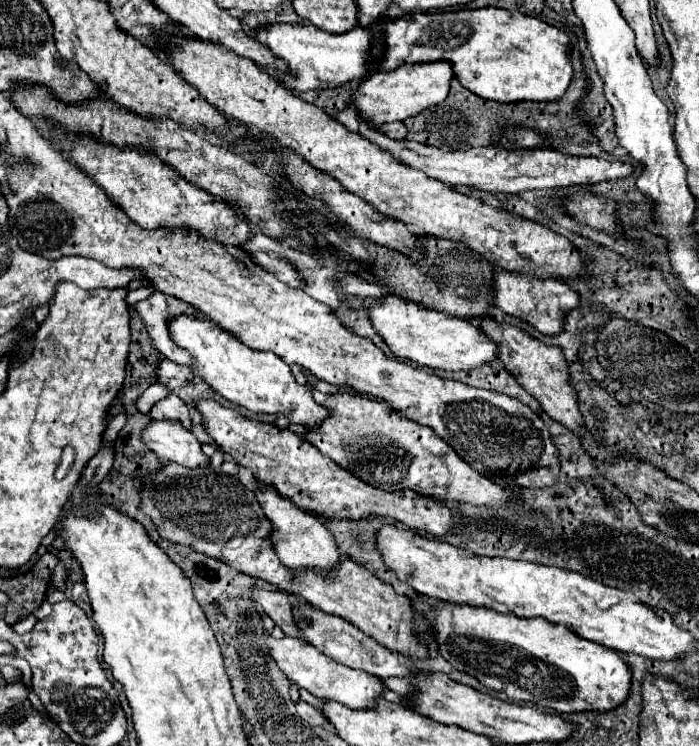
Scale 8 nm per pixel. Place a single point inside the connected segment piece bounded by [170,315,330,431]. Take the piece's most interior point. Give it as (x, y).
(259, 381)

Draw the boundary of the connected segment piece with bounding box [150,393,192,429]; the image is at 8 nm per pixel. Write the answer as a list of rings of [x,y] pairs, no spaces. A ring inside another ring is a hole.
[[[170,393],[162,401],[158,401],[150,409],[150,417],[162,419],[162,421],[180,421],[186,429],[192,427],[192,415],[190,415],[186,403],[178,395],[174,395],[174,393]]]

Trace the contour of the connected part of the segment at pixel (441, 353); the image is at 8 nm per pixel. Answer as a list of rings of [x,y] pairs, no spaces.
[[[384,289],[382,301],[364,301],[370,309],[370,319],[382,339],[388,343],[394,355],[410,359],[420,367],[440,369],[440,371],[470,371],[492,365],[498,361],[498,343],[490,341],[480,327],[470,323],[468,319],[450,317],[440,311],[430,311],[412,301],[404,301],[400,297],[390,295]]]

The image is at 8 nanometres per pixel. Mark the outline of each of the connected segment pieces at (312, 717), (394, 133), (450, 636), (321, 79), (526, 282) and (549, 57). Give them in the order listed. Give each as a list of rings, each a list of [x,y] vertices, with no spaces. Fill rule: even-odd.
[[[298,701],[298,703],[296,703],[296,711],[298,711],[298,715],[300,715],[308,725],[318,725],[318,727],[328,727],[328,725],[330,725],[330,721],[326,721],[326,717],[322,717],[322,713],[320,713],[318,709],[310,707],[310,705],[304,703],[304,701]]]
[[[394,121],[394,123],[386,123],[380,127],[380,131],[384,131],[388,137],[392,139],[406,139],[406,125],[402,121]]]
[[[440,603],[428,613],[430,623],[438,633],[440,655],[458,671],[476,677],[482,685],[494,691],[504,691],[514,701],[534,703],[542,709],[554,709],[558,713],[576,711],[612,711],[630,697],[632,675],[630,665],[624,663],[618,651],[600,643],[592,643],[574,635],[564,625],[550,625],[542,619],[520,619],[510,613],[494,613],[492,609],[478,609],[468,605]]]
[[[268,25],[258,29],[256,39],[270,47],[276,57],[282,57],[290,71],[288,73],[272,73],[278,77],[284,87],[294,91],[310,91],[310,89],[326,89],[348,83],[352,79],[366,77],[370,69],[370,43],[372,31],[356,27],[354,31],[332,35],[314,25]]]
[[[498,269],[498,277],[494,281],[496,285],[496,299],[494,305],[502,309],[504,313],[518,317],[520,321],[530,323],[534,329],[538,329],[544,335],[558,335],[564,329],[566,315],[580,305],[580,293],[574,291],[568,283],[560,279],[540,279],[540,277],[528,277],[528,275],[516,275],[508,273],[504,269]]]
[[[472,9],[472,11],[448,11],[448,13],[410,13],[398,19],[386,19],[378,25],[386,35],[386,51],[378,61],[378,69],[392,71],[402,63],[424,63],[424,61],[450,61],[454,65],[454,75],[472,93],[482,99],[492,99],[500,103],[516,101],[558,101],[570,81],[572,65],[568,57],[568,35],[536,17],[524,15],[520,11],[508,9]]]

